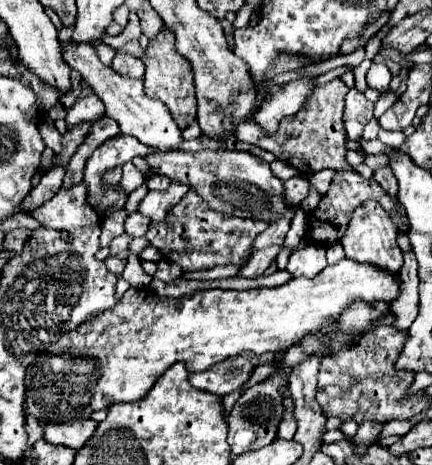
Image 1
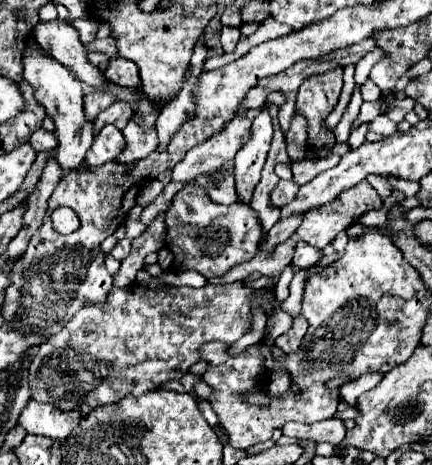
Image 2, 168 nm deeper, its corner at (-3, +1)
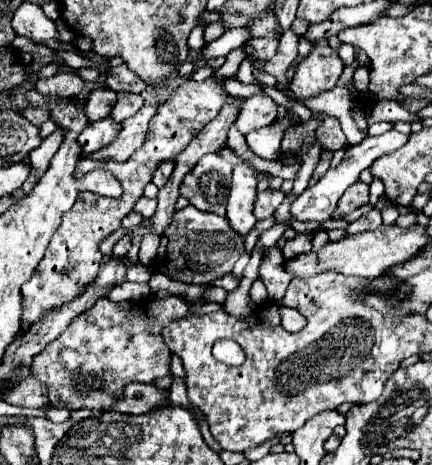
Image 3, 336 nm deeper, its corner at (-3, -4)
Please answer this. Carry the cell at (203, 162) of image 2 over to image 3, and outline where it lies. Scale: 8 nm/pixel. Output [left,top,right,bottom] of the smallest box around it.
[234,94,276,136]

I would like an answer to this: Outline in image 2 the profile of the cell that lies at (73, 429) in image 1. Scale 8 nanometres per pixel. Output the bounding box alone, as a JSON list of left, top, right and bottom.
[18,399,78,441]

